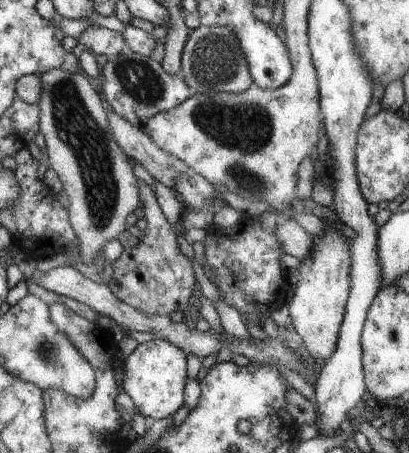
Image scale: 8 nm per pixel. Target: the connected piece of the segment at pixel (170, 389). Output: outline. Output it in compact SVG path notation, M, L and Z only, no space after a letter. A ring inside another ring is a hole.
M156 338L154 341L139 344L123 361L124 377L121 390L128 394L141 415L153 421L172 416L184 403L186 373L186 353L173 342Z

